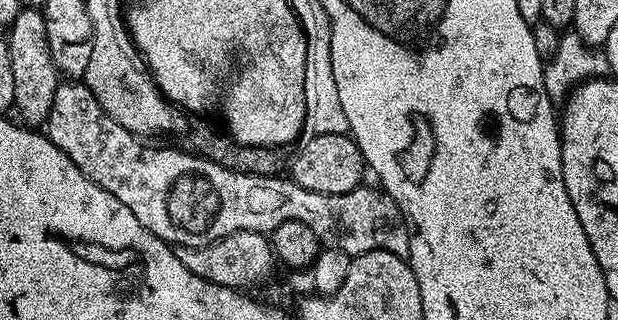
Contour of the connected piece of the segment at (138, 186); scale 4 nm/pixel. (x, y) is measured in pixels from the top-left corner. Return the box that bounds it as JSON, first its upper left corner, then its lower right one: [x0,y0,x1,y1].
[45,81,409,257]

